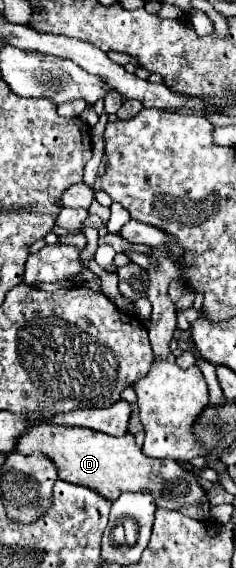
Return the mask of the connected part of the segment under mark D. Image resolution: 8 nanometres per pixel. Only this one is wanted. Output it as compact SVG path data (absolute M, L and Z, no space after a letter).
M34 414L30 416L34 418L34 426L18 440L16 450L22 454L44 454L48 456L56 468L58 468L58 476L64 482L70 484L78 484L78 486L86 486L90 490L96 490L100 496L104 496L106 500L114 502L122 492L148 492L152 496L156 496L156 506L158 508L166 508L166 510L176 510L182 512L194 520L206 522L210 518L210 502L206 498L206 490L200 486L200 482L196 480L196 476L188 470L184 470L176 460L156 460L150 456L144 456L140 446L134 442L132 434L124 434L124 436L108 436L102 432L94 432L88 428L66 428L66 426L56 426L50 422L48 414Z

